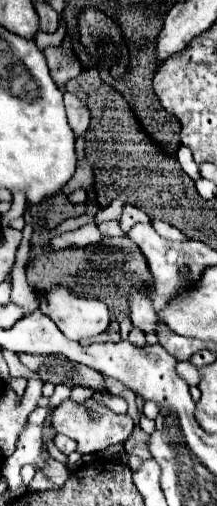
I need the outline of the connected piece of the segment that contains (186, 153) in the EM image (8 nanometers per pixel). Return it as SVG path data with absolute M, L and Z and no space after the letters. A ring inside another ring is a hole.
M180 147L180 149L178 149L178 161L180 161L182 169L188 173L188 177L192 177L194 181L198 181L198 179L200 179L198 165L194 163L194 157L192 157L192 153L190 153L190 149L188 149L188 147Z

